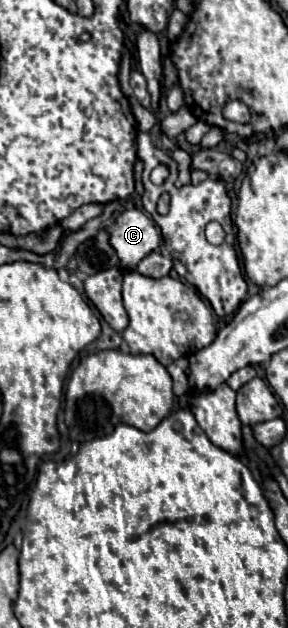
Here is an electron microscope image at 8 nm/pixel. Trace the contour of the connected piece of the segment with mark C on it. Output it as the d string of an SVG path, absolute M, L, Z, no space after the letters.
M129 208L117 216L109 242L119 256L121 270L131 272L147 254L159 248L161 236L145 212Z

